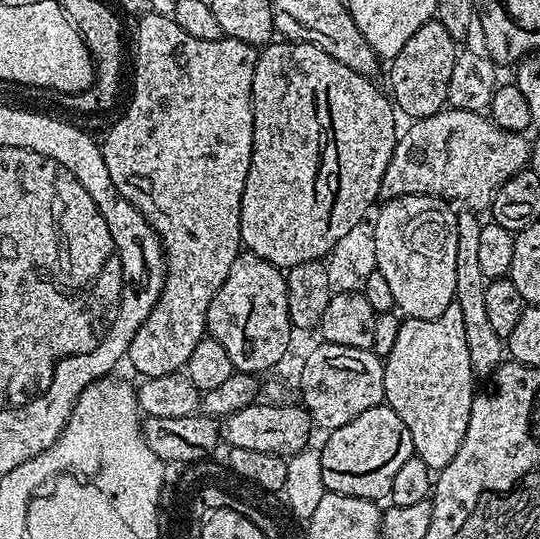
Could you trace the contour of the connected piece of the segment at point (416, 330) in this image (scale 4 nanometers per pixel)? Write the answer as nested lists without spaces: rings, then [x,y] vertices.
[[[458,305],[444,308],[444,312],[432,320],[406,318],[402,322],[400,332],[396,332],[396,344],[392,344],[392,352],[384,359],[384,402],[400,420],[404,420],[404,428],[408,428],[408,436],[412,436],[414,454],[424,460],[432,472],[443,470],[464,442],[476,393],[474,381],[472,360],[468,360],[468,340],[464,340],[464,316]]]

